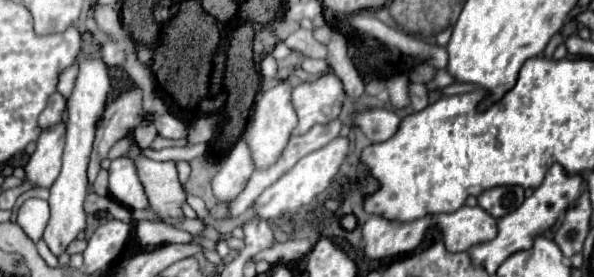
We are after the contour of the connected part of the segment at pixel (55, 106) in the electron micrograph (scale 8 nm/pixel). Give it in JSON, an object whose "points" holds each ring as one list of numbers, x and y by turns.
{"points":[[52,93,48,99,46,109,42,111,42,115,38,117,38,125,42,131,46,131,46,127,54,127,54,123,62,121,62,113,66,109,66,101,60,93]]}

